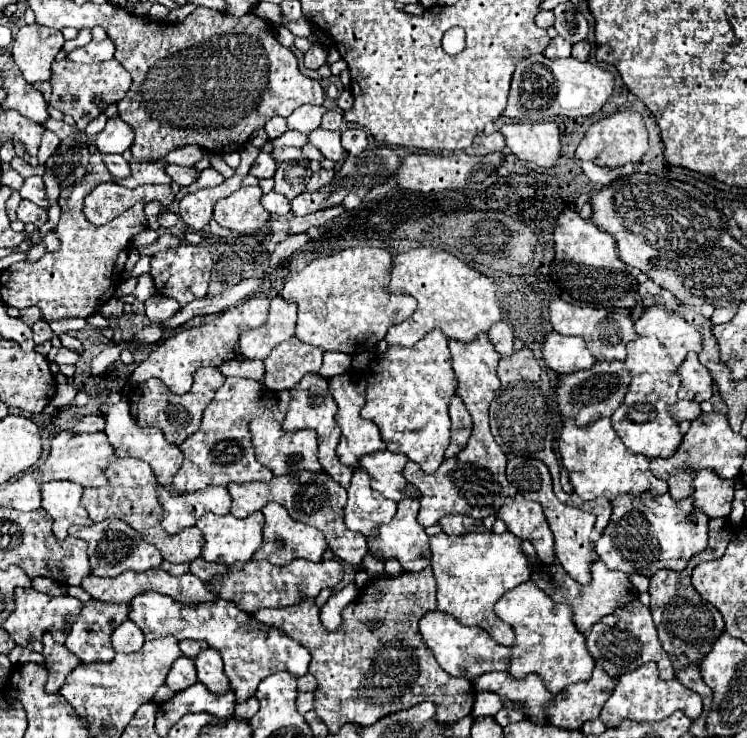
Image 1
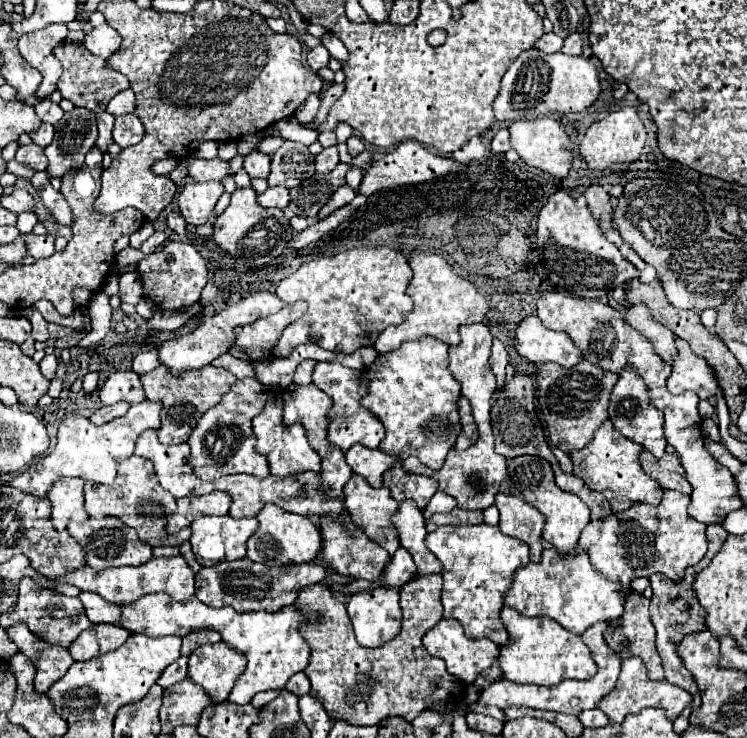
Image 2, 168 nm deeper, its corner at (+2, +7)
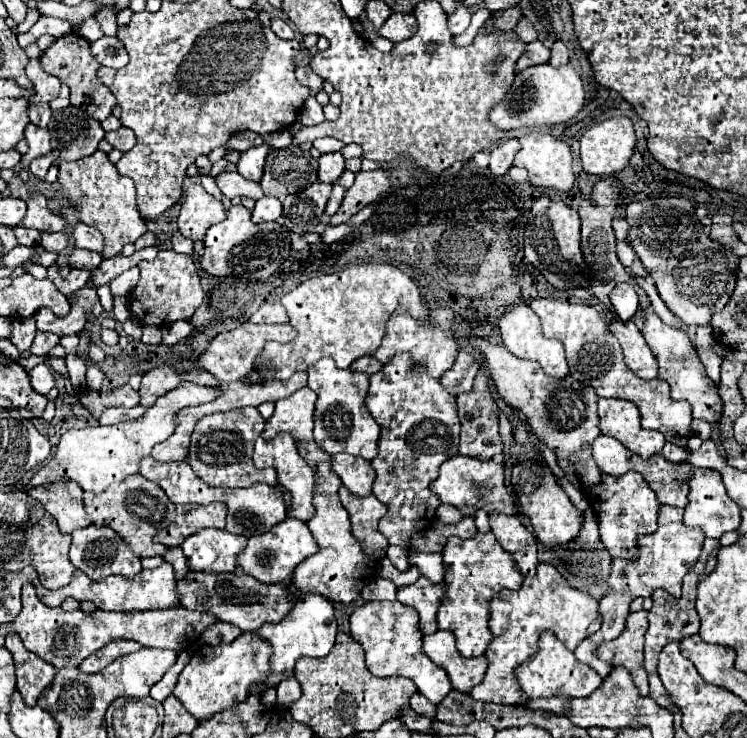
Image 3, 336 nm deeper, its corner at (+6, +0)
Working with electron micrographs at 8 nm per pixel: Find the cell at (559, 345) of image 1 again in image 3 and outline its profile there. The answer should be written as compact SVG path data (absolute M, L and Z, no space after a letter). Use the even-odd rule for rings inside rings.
M517 305L511 311L507 311L501 321L499 321L499 333L503 337L503 343L507 347L509 353L517 355L519 359L533 359L537 363L541 363L543 371L555 379L563 379L569 373L569 365L565 359L565 351L563 351L563 343L559 341L551 341L541 333L539 327L539 317L531 311L531 307L527 305Z

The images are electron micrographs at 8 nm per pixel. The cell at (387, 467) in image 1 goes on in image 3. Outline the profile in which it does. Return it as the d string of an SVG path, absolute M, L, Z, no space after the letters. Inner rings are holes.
M337 453L333 455L333 471L341 477L343 485L351 493L359 497L371 495L371 485L375 481L375 469L371 467L371 461L347 453Z

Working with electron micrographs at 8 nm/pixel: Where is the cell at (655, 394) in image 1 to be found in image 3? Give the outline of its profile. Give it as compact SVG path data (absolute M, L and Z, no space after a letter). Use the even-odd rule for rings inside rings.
M599 399L599 419L603 435L615 437L641 457L653 457L665 445L663 433L641 427L641 413L633 401Z

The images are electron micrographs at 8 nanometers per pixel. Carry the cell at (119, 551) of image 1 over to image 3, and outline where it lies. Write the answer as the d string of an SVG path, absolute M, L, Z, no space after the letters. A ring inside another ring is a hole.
M85 527L85 529L75 529L73 531L73 541L71 541L71 551L69 551L71 563L83 571L89 579L103 579L109 575L123 575L123 577L133 577L141 573L141 559L123 543L123 539L109 527Z

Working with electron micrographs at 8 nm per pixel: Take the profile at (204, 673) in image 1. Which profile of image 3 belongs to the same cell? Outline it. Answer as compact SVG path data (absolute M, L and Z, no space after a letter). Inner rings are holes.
M241 633L233 643L227 645L201 647L193 653L191 661L181 671L175 687L175 697L199 721L205 717L209 719L211 715L247 699L249 685L255 681L263 681L267 677L269 657L271 657L269 643L259 639L255 633Z

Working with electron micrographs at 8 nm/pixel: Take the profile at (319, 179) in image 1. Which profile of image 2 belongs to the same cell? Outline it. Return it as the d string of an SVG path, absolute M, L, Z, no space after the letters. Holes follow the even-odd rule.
M337 146L325 148L325 150L315 158L317 172L331 172L331 168L335 168L337 164L339 164L339 150L337 150Z

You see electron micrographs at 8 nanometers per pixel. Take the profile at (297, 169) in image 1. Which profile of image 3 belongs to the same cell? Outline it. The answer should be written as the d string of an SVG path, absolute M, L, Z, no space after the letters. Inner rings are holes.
M285 147L285 149L271 149L265 163L263 179L259 181L265 195L273 197L285 197L295 191L303 191L303 187L309 187L317 181L317 161L311 157L309 151L301 151L299 147Z

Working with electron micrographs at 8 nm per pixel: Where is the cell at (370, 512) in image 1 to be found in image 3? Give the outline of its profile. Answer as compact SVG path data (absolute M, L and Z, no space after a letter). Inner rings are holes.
M347 487L339 489L339 499L347 509L353 525L353 535L361 541L365 553L375 559L383 559L389 547L387 537L377 529L379 519L387 513L387 505L375 495L357 497Z

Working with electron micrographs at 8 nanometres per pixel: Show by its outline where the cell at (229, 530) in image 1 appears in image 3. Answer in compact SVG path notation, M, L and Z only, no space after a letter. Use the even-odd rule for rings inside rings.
M205 529L189 535L181 549L187 557L191 571L203 573L227 573L237 569L237 555L247 547L243 535L229 533L225 529Z

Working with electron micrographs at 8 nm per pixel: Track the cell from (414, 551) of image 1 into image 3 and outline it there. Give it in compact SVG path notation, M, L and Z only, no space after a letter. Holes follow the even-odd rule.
M409 549L409 563L419 569L423 577L427 577L433 583L443 581L443 563L439 553L421 553L417 549Z

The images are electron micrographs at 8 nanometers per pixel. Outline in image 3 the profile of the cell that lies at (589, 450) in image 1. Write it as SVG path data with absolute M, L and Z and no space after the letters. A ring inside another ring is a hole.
M629 471L621 477L611 477L607 473L601 473L601 481L595 487L591 485L587 489L587 499L589 499L591 509L595 511L595 515L599 519L601 541L609 549L609 553L613 557L633 559L637 535L651 533L657 527L659 501L655 497L655 493L647 487L645 479L635 471Z

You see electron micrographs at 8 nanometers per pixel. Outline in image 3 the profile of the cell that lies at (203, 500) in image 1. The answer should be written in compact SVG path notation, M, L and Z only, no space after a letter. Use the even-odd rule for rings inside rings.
M211 503L211 505L177 505L177 517L175 521L155 535L155 541L177 547L183 543L187 535L193 535L195 531L201 531L205 527L225 527L225 515L227 505L225 503Z

